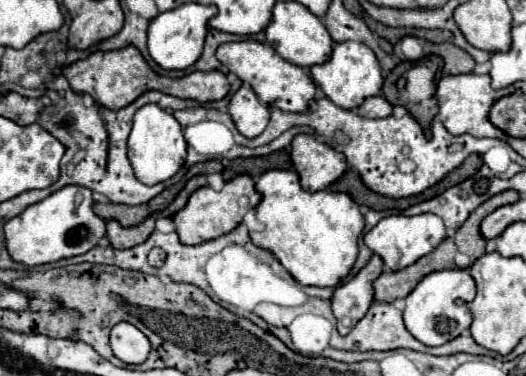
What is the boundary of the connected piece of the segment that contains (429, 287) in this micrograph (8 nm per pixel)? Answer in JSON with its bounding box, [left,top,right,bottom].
[403,268,475,346]

